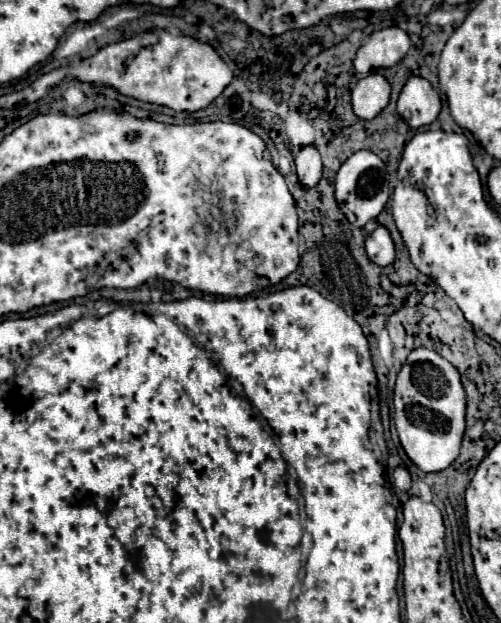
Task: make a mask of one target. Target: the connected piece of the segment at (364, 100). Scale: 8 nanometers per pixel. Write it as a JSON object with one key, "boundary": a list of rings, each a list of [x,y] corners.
{"boundary":[[[368,74],[352,90],[354,114],[362,120],[374,118],[390,102],[390,84],[382,74]]]}

